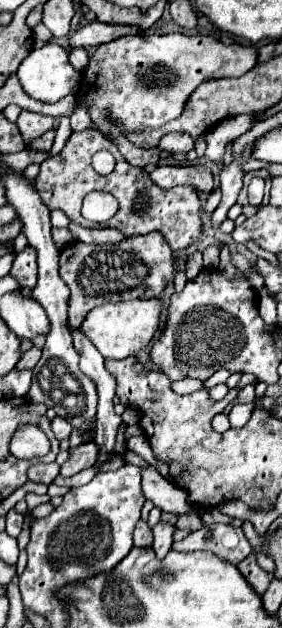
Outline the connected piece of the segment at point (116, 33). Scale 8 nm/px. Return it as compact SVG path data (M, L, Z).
M88 23L80 27L68 41L70 47L98 47L102 43L114 41L124 35L144 35L144 31L138 31L138 27L122 27L122 25L110 25L110 23Z

